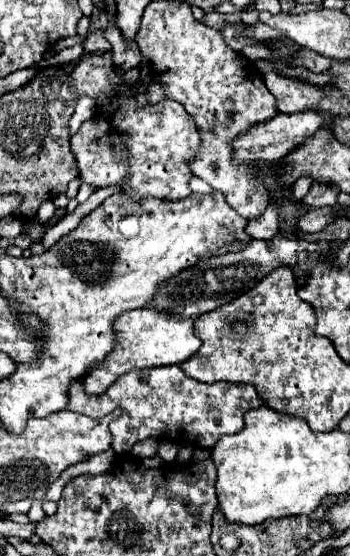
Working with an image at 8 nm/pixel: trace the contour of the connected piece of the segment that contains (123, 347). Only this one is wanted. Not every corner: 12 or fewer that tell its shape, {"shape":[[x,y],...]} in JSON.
{"shape":[[133,309],[117,345],[81,383],[101,395],[133,369],[179,365],[201,341],[193,321]]}

